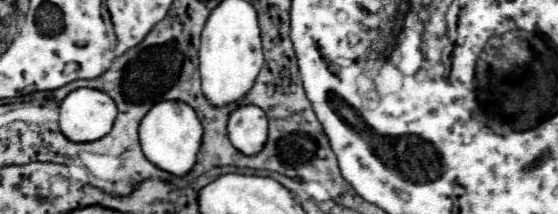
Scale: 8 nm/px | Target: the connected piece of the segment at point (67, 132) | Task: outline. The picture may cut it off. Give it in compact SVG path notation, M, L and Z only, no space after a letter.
M76 89L60 103L60 131L74 143L88 143L108 135L114 119L114 101L96 89Z

